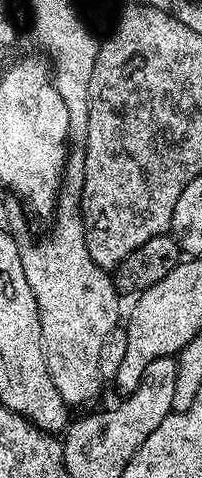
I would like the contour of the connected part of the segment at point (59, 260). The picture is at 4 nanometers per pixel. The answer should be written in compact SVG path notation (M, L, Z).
M82 148L72 149L53 215L55 231L40 246L24 245L21 249L25 280L29 280L29 288L33 288L37 300L49 376L71 408L93 401L99 389L105 386L101 376L101 347L109 332L120 325L121 295L115 288L112 275L93 264L93 256L89 256L89 248L85 248L81 213L84 172L85 152Z

